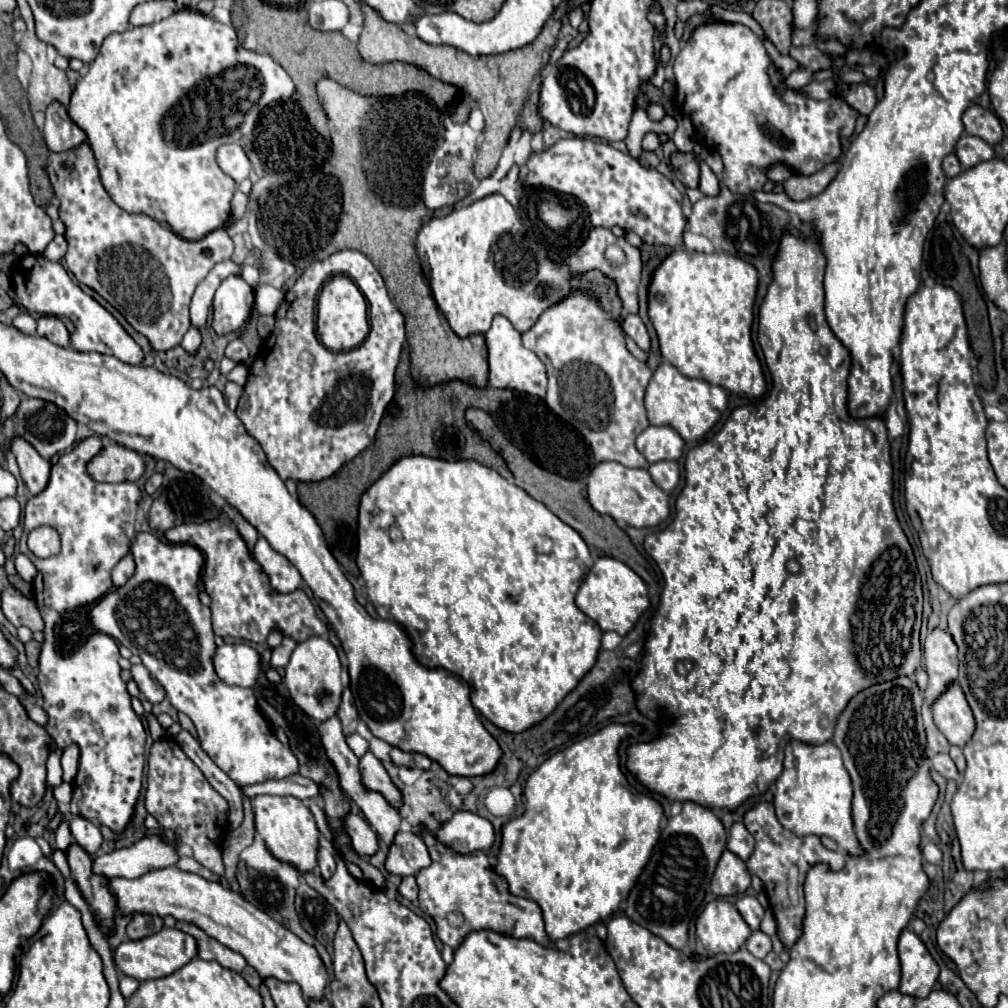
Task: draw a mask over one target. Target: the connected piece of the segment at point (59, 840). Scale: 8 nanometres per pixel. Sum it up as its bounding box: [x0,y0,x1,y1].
[56,820,72,852]

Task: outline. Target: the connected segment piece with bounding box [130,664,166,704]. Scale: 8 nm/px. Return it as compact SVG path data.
M136 664L136 666L132 666L130 670L132 670L132 678L134 678L134 682L138 684L140 692L142 692L152 704L164 700L164 696L166 696L166 694L164 694L164 688L152 678L152 674L146 670L144 664Z

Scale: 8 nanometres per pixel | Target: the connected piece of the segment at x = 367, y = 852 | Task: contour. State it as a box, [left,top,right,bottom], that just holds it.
[346,812,378,856]

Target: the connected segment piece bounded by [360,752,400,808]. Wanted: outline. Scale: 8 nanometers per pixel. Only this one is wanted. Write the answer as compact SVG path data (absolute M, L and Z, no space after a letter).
M366 752L360 758L360 770L364 776L364 784L368 784L368 788L376 788L376 792L384 792L384 798L392 804L392 806L400 806L400 792L398 788L392 784L388 772L384 770L382 762L372 754Z

